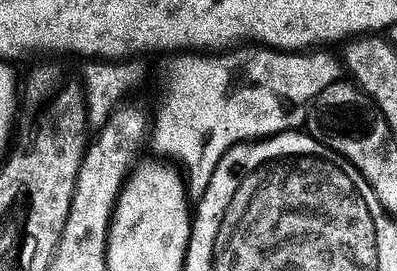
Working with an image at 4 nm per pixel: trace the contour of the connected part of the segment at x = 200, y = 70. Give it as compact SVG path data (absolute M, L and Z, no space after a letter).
M236 47L219 55L181 57L184 58L172 65L172 78L168 81L168 90L160 101L160 110L157 111L156 117L154 113L150 145L160 152L157 154L173 159L183 166L191 196L199 199L210 187L210 179L218 163L222 163L222 159L231 149L250 141L299 130L303 126L300 124L303 121L305 124L306 121L306 107L302 103L278 97L280 93L288 93L288 53L263 47Z

